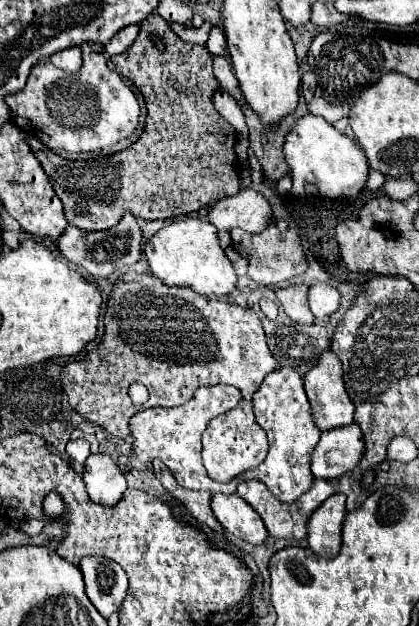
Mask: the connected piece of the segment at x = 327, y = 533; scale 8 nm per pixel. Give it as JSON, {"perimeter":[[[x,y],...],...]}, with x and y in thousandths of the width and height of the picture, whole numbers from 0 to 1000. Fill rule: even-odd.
{"perimeter":[[[800,789],[780,796],[733,831],[737,875],[771,891],[800,891],[814,879],[819,831],[823,831],[823,796],[819,789]]]}

